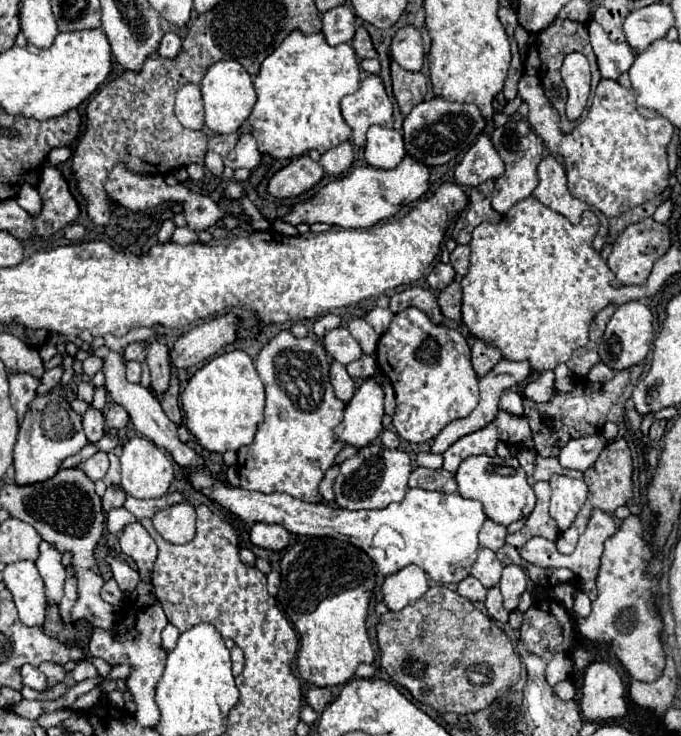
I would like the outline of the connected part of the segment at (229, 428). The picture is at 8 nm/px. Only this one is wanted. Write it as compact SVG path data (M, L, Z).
M241 350L215 356L187 382L187 388L181 394L181 408L189 432L205 450L223 454L251 444L265 408L263 382L257 376L253 360Z

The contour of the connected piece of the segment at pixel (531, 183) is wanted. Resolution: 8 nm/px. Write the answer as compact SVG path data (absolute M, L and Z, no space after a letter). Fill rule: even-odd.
M519 120L519 122L509 122L503 128L495 128L495 132L491 134L491 142L505 164L505 174L495 180L493 208L499 214L505 214L513 204L517 204L519 200L525 200L535 190L535 186L539 182L537 164L543 158L543 140L531 130L531 126L527 122Z

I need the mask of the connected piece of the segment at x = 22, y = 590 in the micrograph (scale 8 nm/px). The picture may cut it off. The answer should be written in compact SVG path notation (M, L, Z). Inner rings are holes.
M33 562L7 564L3 570L3 582L13 594L13 602L19 610L19 620L25 626L41 626L45 618L45 592L43 580Z

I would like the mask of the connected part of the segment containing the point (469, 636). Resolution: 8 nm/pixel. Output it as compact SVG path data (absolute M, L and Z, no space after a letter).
M431 586L417 604L399 612L387 612L377 622L377 644L381 666L389 678L407 688L411 696L423 704L431 704L437 712L473 714L487 708L493 700L505 696L521 676L521 660L509 636L495 626L491 618L481 614L467 598L445 586Z

